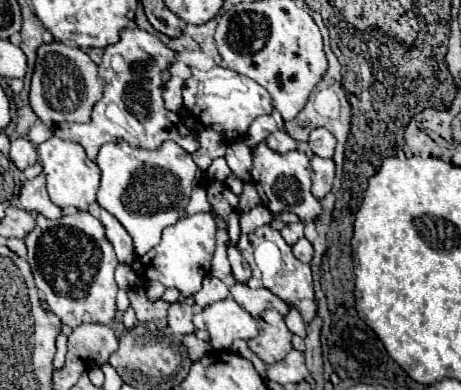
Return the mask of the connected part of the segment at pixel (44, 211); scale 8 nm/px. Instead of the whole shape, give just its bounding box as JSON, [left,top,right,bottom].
[20,176,62,218]

